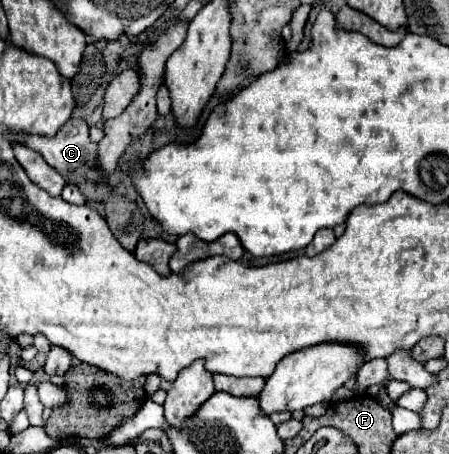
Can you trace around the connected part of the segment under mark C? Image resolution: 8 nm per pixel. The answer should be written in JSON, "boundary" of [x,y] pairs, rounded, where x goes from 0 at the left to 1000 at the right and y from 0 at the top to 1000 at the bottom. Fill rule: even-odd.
{"boundary":[[[154,262],[131,284],[131,293],[118,297],[118,302],[47,302],[47,315],[56,315],[65,328],[91,337],[96,350],[149,394],[180,399],[185,390],[198,390],[198,394],[220,390],[216,359],[212,359],[216,315],[198,311],[198,280],[194,280],[194,271],[185,262]]]}

